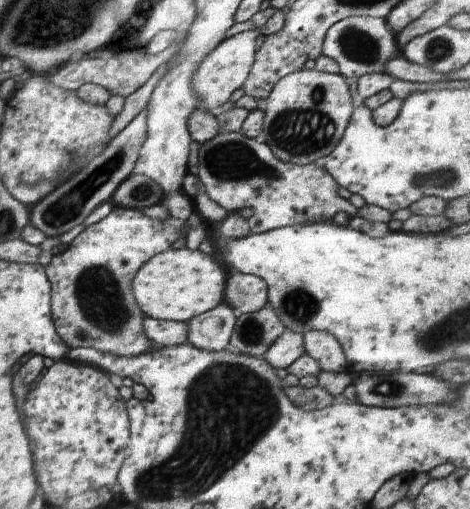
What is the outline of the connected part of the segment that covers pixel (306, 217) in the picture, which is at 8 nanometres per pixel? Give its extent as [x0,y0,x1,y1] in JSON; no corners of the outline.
[197,132,359,232]

